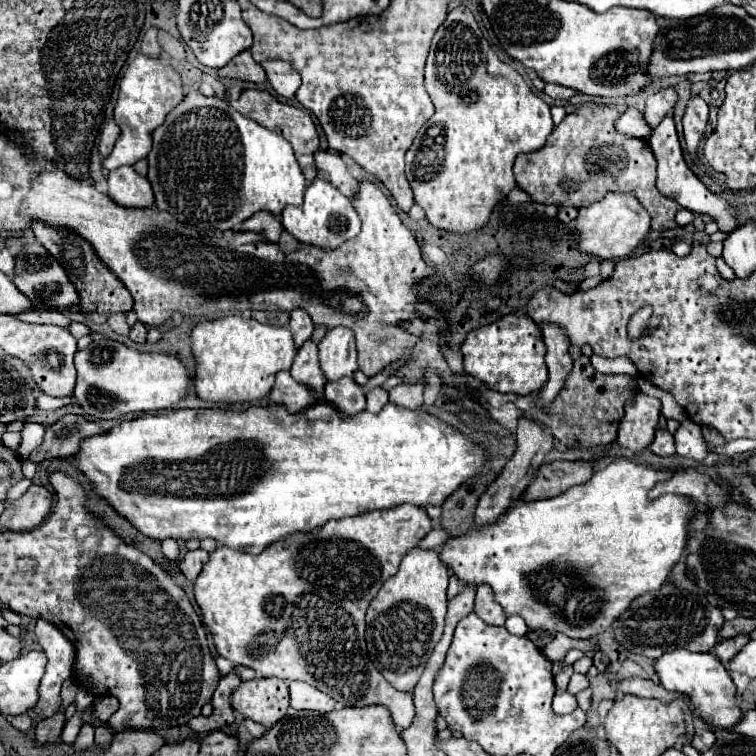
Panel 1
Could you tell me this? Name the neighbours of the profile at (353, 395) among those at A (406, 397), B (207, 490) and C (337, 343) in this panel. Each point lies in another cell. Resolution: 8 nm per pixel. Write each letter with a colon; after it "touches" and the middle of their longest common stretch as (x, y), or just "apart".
A: apart
B: touches (340, 410)
C: touches (339, 378)

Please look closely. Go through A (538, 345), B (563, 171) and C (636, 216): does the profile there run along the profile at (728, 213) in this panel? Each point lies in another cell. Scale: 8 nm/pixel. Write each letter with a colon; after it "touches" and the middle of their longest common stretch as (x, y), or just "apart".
A: apart
B: touches (656, 177)
C: apart

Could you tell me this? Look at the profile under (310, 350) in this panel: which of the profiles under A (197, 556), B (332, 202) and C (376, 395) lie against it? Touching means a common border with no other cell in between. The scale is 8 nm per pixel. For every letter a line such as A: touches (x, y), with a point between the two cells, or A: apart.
A: apart
B: apart
C: apart

